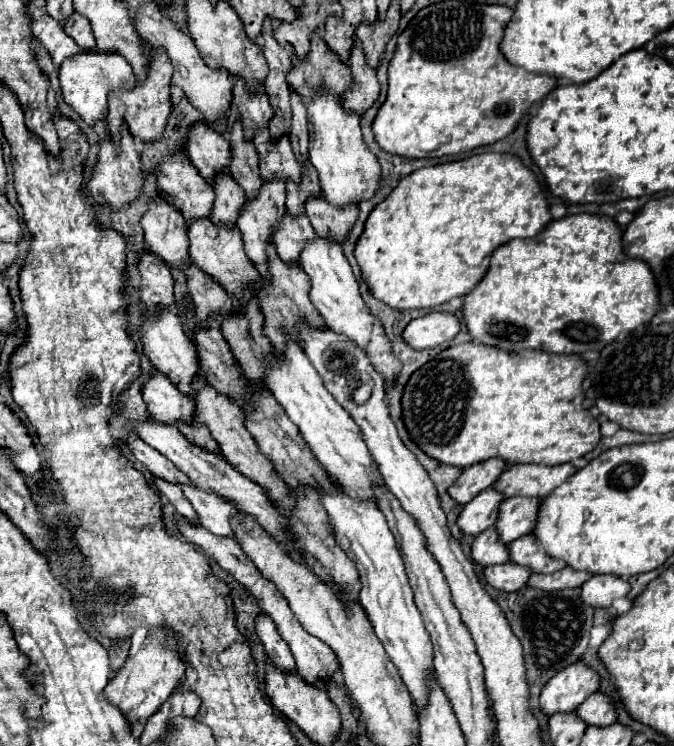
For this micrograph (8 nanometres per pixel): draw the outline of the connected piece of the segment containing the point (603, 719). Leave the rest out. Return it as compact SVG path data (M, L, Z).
M600 692L588 696L576 708L576 716L580 716L580 720L584 720L586 726L598 726L598 728L610 726L616 720L612 702L606 696L602 696Z

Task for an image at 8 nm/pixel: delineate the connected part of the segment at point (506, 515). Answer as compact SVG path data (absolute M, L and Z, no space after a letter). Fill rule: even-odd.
M508 498L500 504L498 520L496 520L496 532L500 542L508 544L520 536L526 536L532 532L532 524L536 522L538 512L538 498Z

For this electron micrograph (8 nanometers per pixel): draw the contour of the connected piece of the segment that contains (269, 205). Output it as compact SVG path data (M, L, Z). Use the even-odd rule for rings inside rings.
M276 176L272 180L262 178L262 186L258 194L244 202L236 220L236 226L242 232L246 256L256 264L260 274L268 272L264 264L266 242L270 242L272 228L286 208L284 200L286 200L284 182L276 180Z

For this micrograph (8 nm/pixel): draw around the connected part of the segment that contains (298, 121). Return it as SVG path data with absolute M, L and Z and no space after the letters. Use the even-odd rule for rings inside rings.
M290 92L292 98L292 124L290 124L290 142L292 150L302 164L302 160L308 158L308 120L306 120L306 106L302 104L302 98L298 92Z

